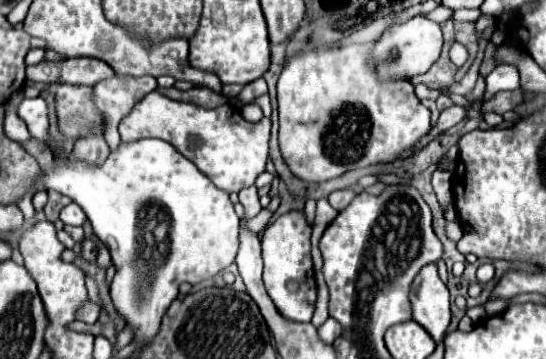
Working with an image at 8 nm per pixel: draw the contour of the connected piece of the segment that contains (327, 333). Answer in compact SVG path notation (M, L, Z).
M329 317L323 325L319 327L319 336L323 342L335 342L335 338L342 335L341 325L334 319Z

